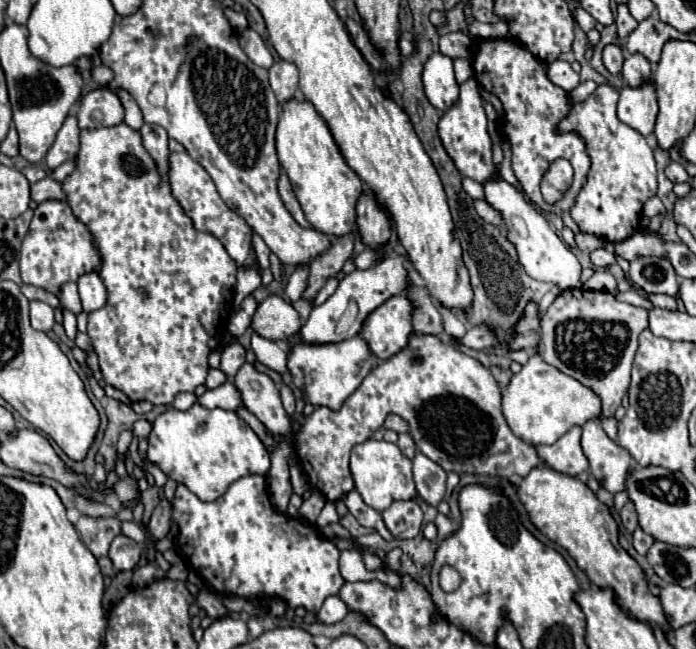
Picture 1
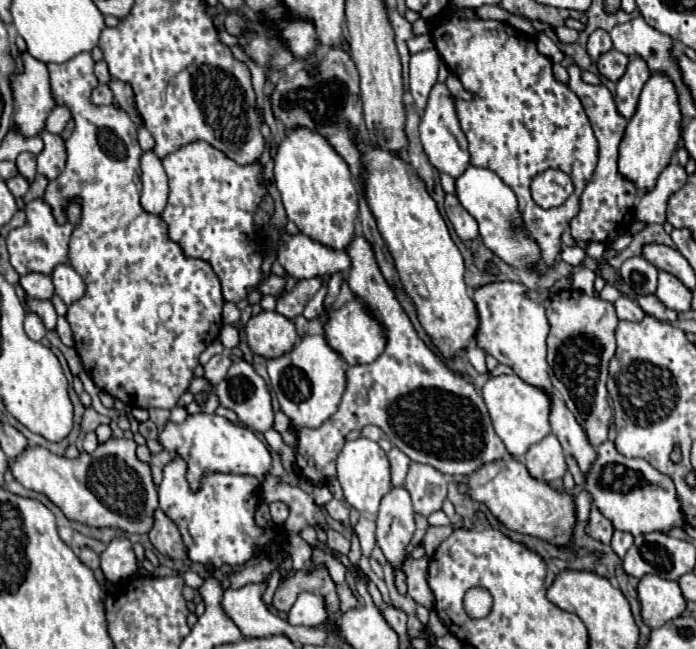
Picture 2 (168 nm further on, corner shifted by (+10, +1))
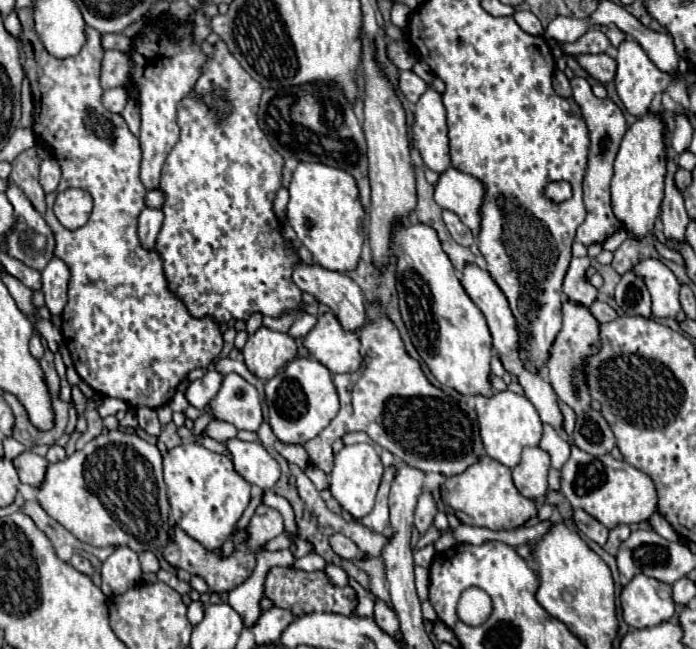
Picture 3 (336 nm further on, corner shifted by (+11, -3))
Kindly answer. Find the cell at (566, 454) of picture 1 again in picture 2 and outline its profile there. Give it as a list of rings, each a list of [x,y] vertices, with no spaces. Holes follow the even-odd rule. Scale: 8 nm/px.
[[[553,433],[547,435],[543,441],[539,441],[537,445],[529,447],[525,459],[527,459],[525,465],[527,465],[529,473],[547,483],[563,477],[567,471],[565,453],[561,449],[559,439]]]

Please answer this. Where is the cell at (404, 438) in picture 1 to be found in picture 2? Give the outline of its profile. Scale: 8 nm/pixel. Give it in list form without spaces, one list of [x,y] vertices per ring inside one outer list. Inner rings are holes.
[[[393,447],[389,453],[387,453],[389,461],[391,461],[391,479],[393,479],[393,485],[399,487],[405,483],[405,475],[407,475],[407,469],[411,465],[411,459],[399,451],[397,447]]]

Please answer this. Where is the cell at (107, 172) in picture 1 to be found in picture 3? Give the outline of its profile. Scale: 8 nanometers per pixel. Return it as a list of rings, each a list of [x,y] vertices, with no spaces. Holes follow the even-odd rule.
[[[24,7],[18,9],[18,19],[22,25],[20,33],[20,51],[24,53],[24,71],[30,81],[32,97],[34,97],[34,135],[36,145],[42,149],[50,149],[52,157],[60,163],[62,169],[62,181],[54,193],[46,195],[48,211],[44,215],[44,221],[54,233],[56,249],[54,255],[60,257],[68,269],[70,269],[70,283],[68,283],[68,303],[62,311],[62,335],[64,343],[72,355],[74,367],[78,375],[100,395],[104,397],[116,397],[126,401],[128,405],[140,409],[140,407],[152,407],[158,409],[166,405],[172,395],[176,393],[178,383],[186,377],[192,369],[206,369],[222,351],[222,333],[218,329],[218,323],[210,317],[194,319],[186,305],[170,293],[168,283],[164,281],[162,261],[156,251],[148,253],[140,249],[138,241],[138,215],[142,211],[144,193],[146,187],[140,181],[140,143],[130,133],[128,125],[120,115],[108,113],[102,105],[102,93],[100,87],[100,67],[102,67],[102,33],[88,27],[86,43],[80,49],[78,55],[56,59],[52,57],[38,33],[34,31],[34,9]],[[78,187],[92,195],[94,209],[90,213],[90,219],[84,227],[78,227],[74,231],[60,225],[56,219],[52,205],[58,197],[58,193]]]

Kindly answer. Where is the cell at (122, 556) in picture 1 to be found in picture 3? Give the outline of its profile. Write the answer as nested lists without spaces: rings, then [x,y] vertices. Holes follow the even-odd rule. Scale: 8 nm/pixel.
[[[118,547],[102,563],[102,593],[106,597],[126,593],[142,579],[138,555],[128,547]]]

